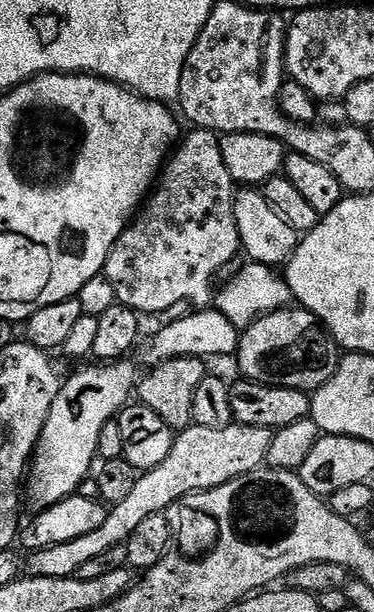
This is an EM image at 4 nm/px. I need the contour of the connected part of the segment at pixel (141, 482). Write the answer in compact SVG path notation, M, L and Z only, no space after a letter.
M234 422L225 426L225 430L209 430L209 426L192 423L190 428L176 435L169 455L136 479L132 492L108 511L105 522L101 522L93 534L30 553L25 560L26 571L41 578L65 578L78 574L85 562L101 558L105 550L126 545L129 534L137 530L139 523L152 514L166 512L173 502L192 496L194 492L208 492L217 486L225 486L225 482L233 482L233 478L259 471L267 463L271 434L272 429L269 428Z

